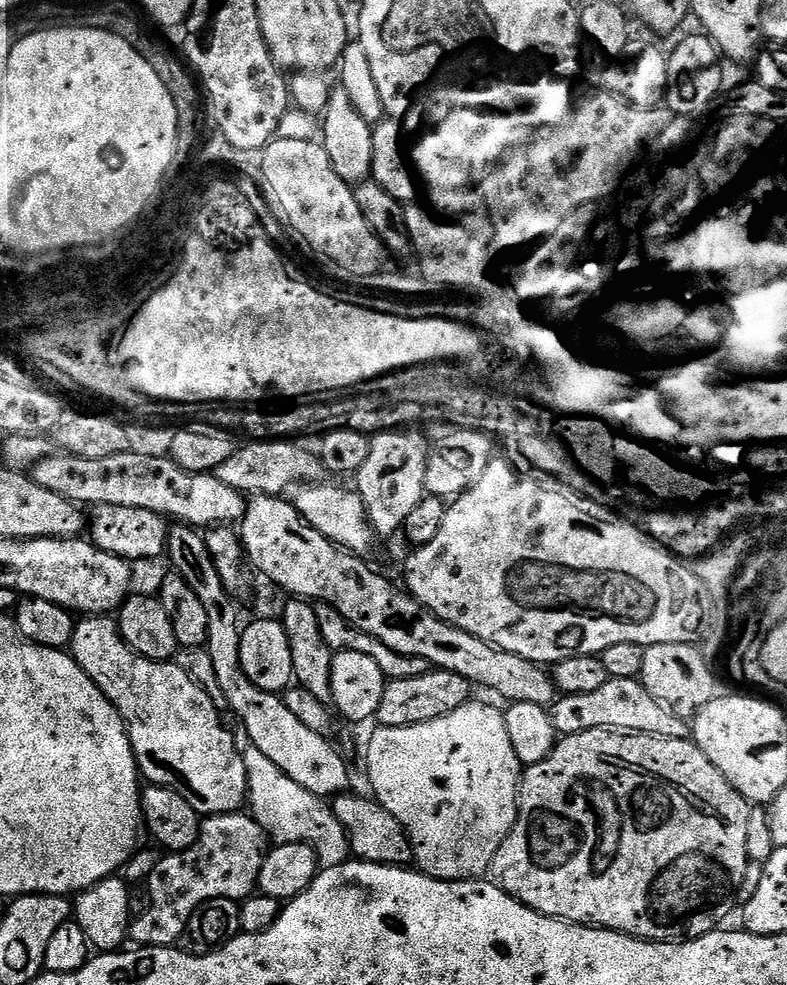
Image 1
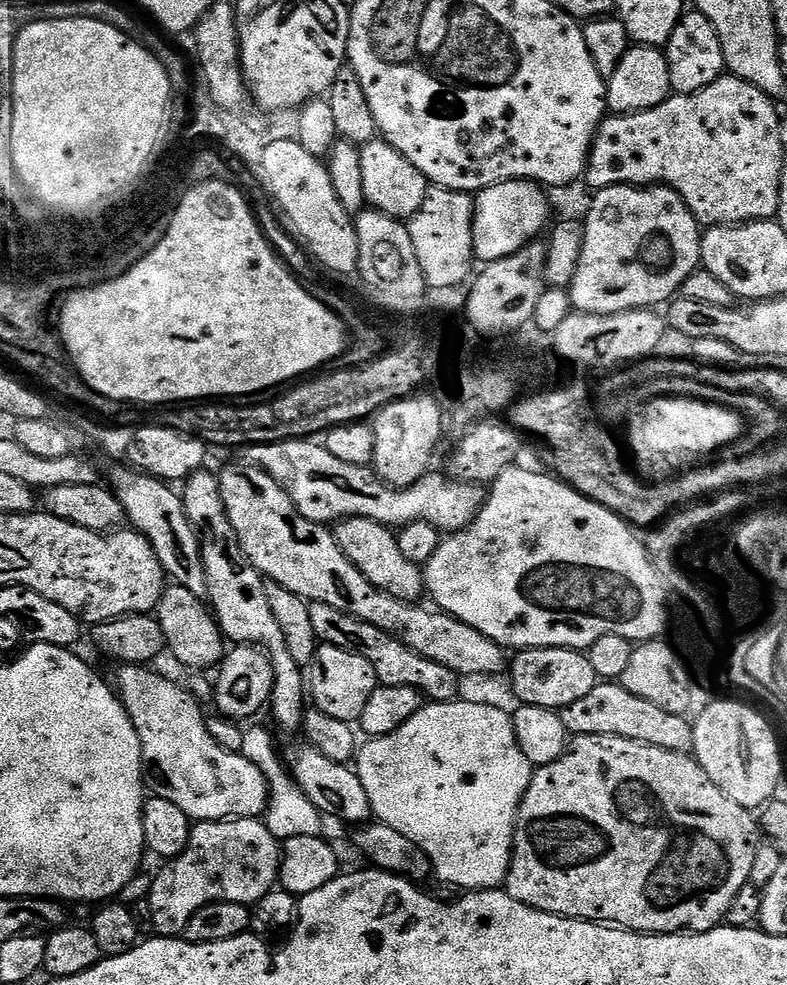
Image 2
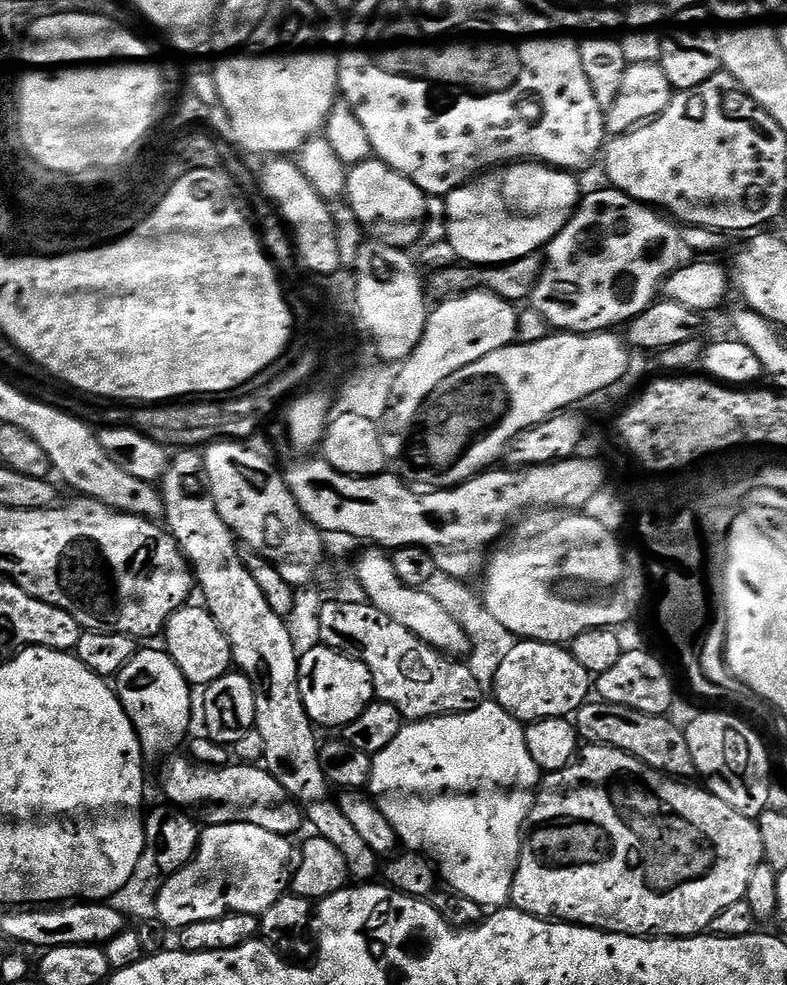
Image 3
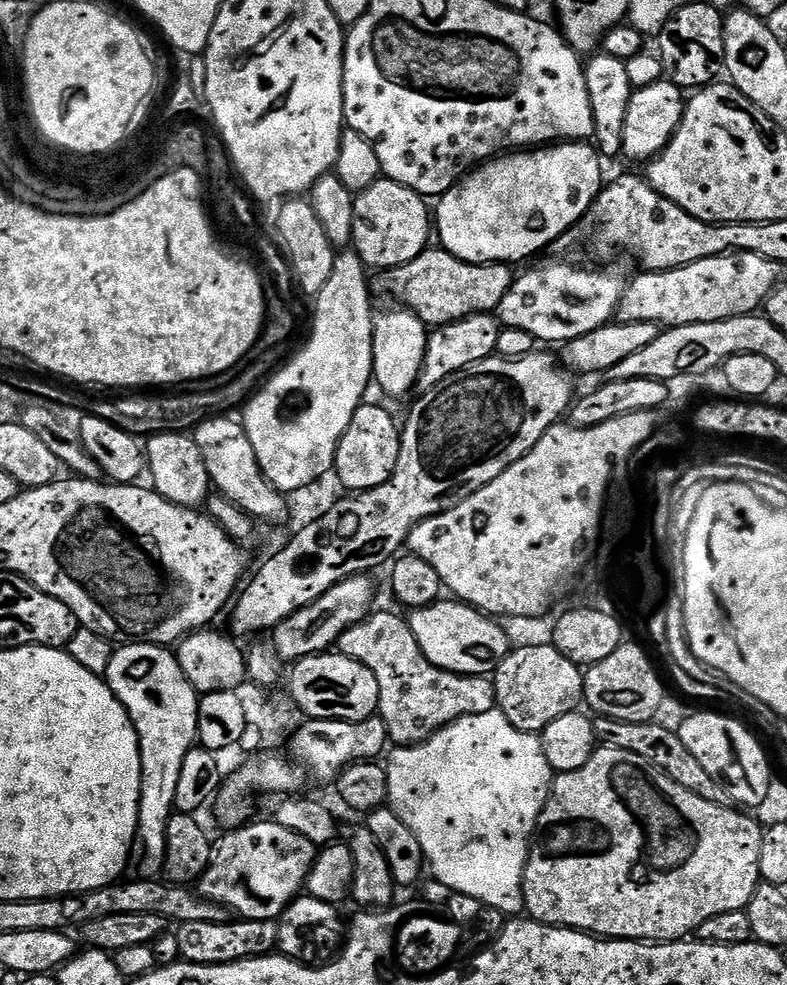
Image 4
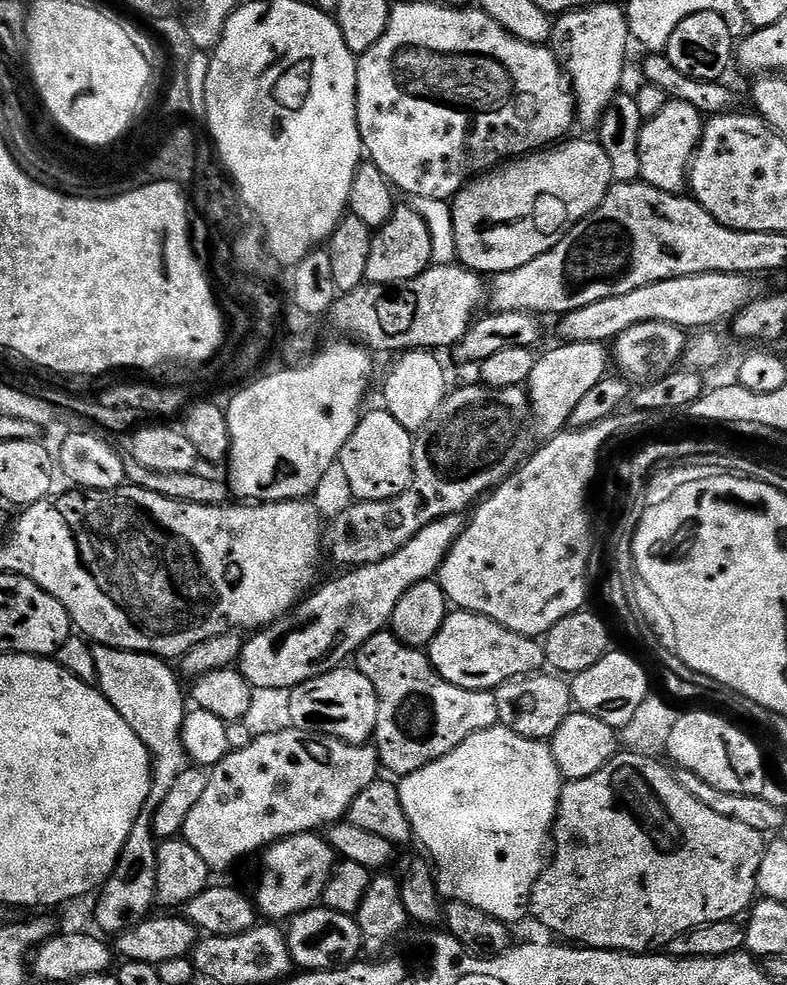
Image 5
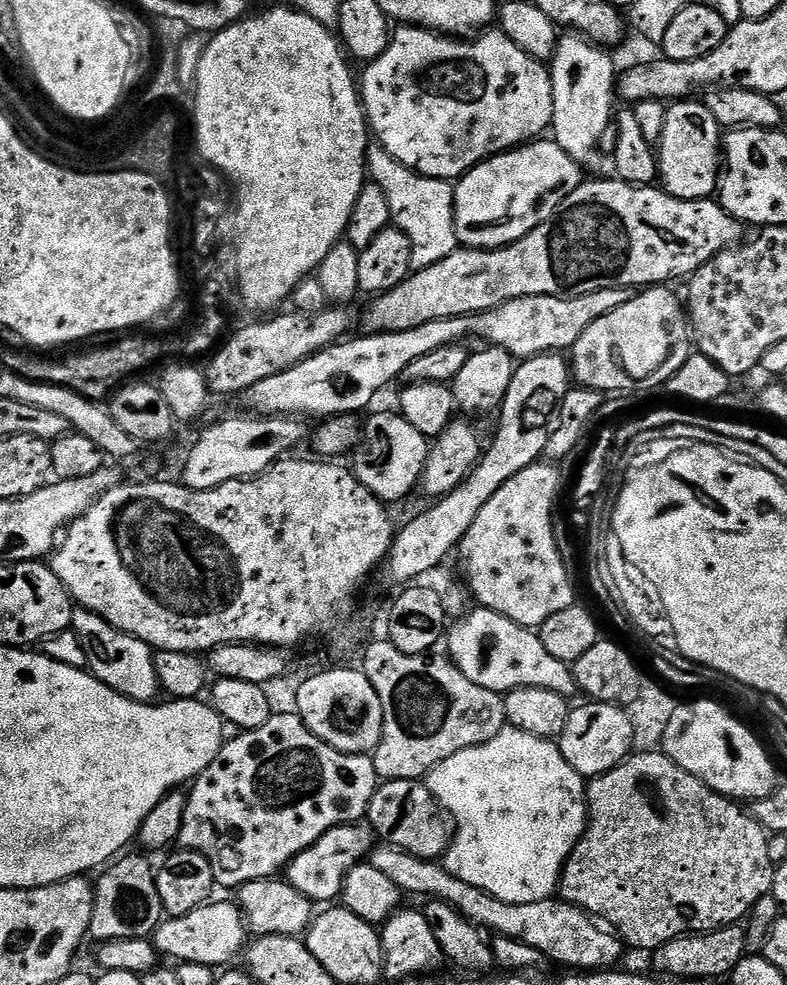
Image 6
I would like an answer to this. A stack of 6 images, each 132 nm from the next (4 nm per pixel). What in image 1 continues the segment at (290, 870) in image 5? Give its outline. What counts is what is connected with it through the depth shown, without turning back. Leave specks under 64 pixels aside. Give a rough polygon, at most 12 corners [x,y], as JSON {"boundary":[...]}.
{"boundary":[[251,815],[201,819],[149,874],[131,943],[167,948],[210,898],[247,900],[265,834]]}

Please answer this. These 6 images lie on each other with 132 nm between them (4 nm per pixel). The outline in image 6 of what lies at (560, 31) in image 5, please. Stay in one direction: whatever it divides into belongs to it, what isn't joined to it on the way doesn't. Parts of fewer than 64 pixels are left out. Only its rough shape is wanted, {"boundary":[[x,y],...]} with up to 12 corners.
{"boundary":[[582,35],[550,61],[551,139],[593,177],[614,120],[618,71]]}

